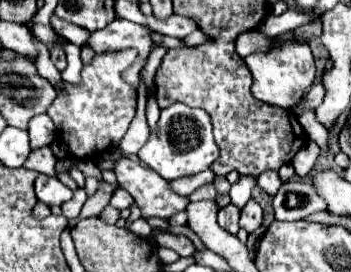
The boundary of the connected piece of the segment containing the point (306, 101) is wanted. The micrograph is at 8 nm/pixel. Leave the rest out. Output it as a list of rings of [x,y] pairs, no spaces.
[[[315,83],[315,85],[307,91],[307,95],[301,99],[301,109],[303,109],[303,111],[315,111],[315,109],[321,105],[323,95],[325,95],[323,85],[321,85],[321,83]]]

